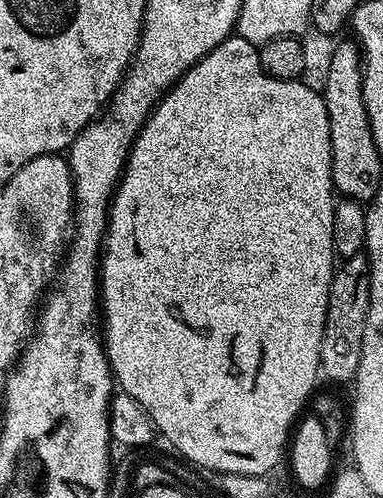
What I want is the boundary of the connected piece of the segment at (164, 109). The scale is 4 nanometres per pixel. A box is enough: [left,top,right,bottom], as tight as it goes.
[101,36,337,478]

